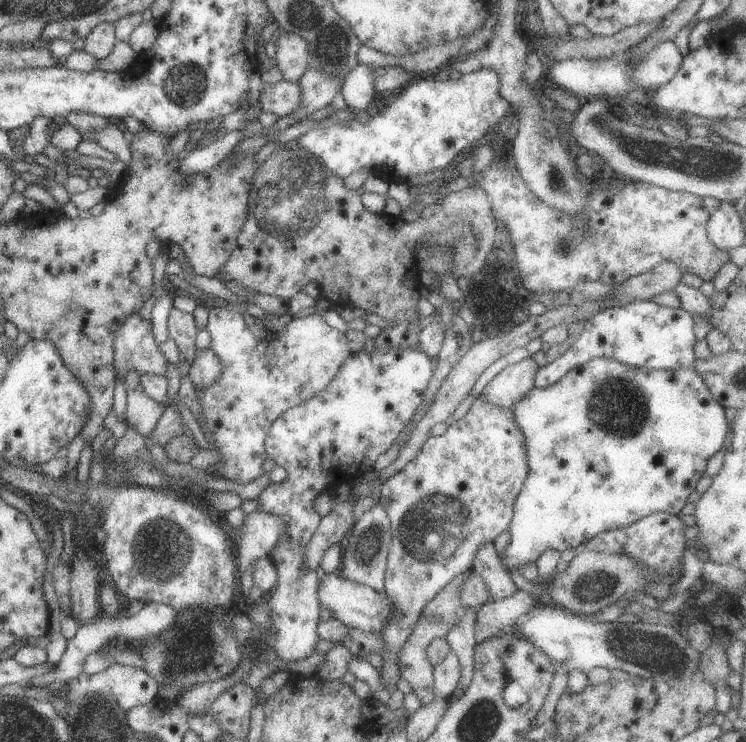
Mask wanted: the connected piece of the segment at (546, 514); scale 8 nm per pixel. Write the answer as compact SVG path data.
M601 357L581 363L580 366L569 370L560 380L545 388L531 388L523 398L514 402L510 409L513 411L519 432L523 434L529 470L512 506L512 517L507 525L507 529L511 531L509 544L498 554L499 564L503 566L505 572L515 570L523 564L534 563L537 556L547 548L553 548L557 552L568 548L574 549L601 532L625 528L651 513L678 514L686 504L688 496L695 490L697 480L705 473L708 460L722 448L725 435L730 430L724 418L724 408L713 399L702 377L694 369L647 370Z

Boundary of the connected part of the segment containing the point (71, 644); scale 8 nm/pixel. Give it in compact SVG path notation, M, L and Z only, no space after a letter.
M154 602L144 604L141 610L135 616L131 617L127 617L124 614L118 617L107 617L105 614L102 614L101 618L97 618L97 622L80 625L73 638L66 642L66 647L63 650L61 658L56 663L57 666L53 670L49 670L47 674L43 674L43 676L30 678L29 684L50 688L53 687L53 682L66 683L67 680L71 680L73 676L77 676L77 674L82 672L82 664L88 653L98 651L99 647L107 641L117 641L118 638L121 643L135 644L147 635L156 635L159 632L165 632L165 628L169 628L169 626L175 624L175 618L177 618L176 608L171 608L164 604L155 604Z

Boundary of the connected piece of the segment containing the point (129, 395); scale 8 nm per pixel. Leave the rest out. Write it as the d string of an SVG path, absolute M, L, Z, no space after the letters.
M139 384L135 390L126 392L123 418L126 426L133 426L141 436L149 435L163 414L163 404L153 400Z

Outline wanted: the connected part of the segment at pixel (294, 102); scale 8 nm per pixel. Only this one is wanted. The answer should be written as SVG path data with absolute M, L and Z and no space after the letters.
M281 79L275 84L265 84L261 90L258 102L262 112L270 112L282 117L291 114L301 104L301 90L296 82Z

